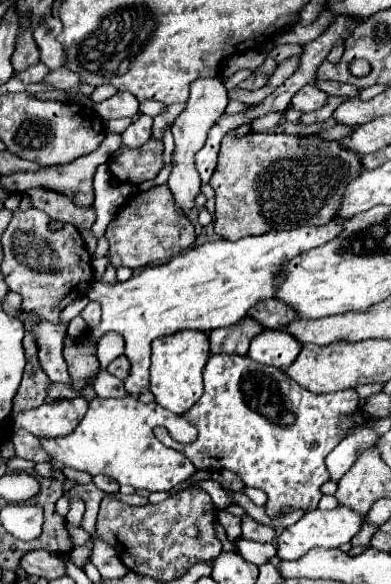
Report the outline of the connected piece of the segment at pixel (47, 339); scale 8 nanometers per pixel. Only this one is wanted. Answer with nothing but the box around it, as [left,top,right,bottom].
[23,301,89,389]

